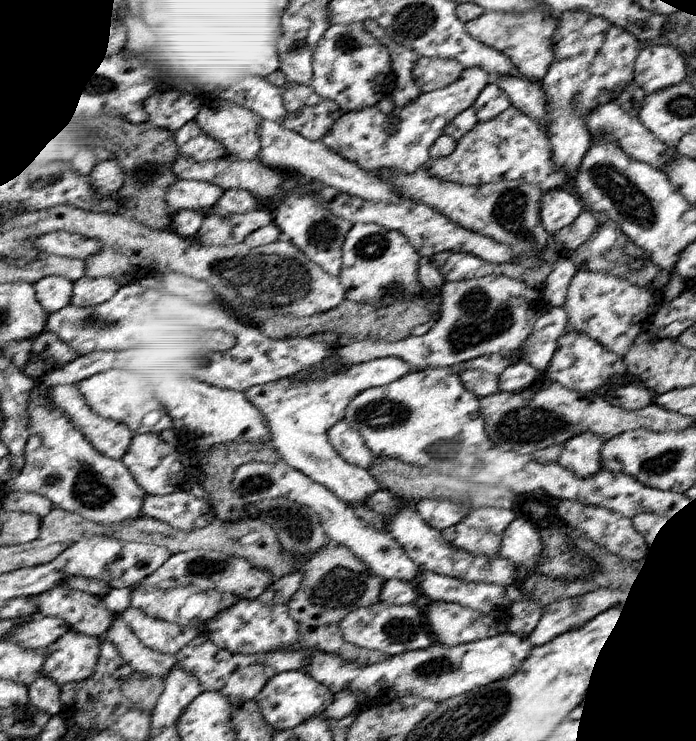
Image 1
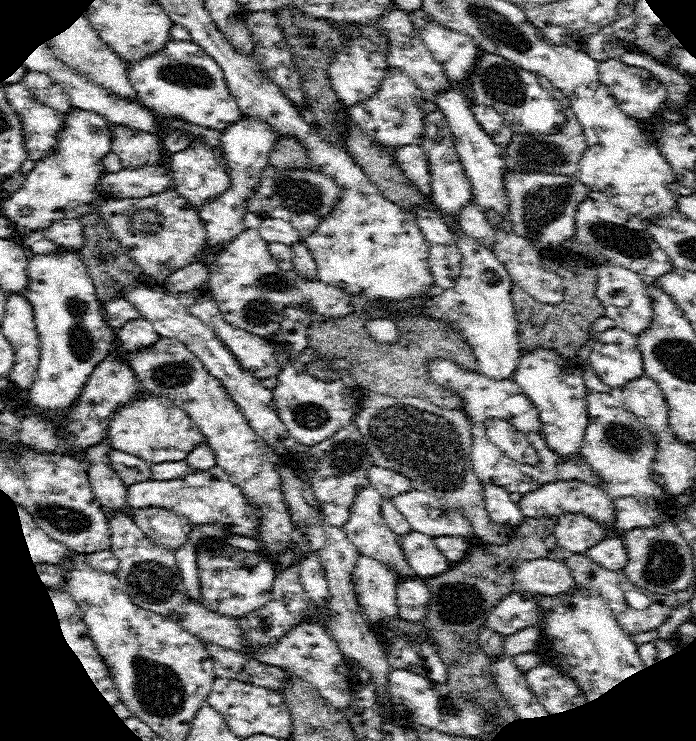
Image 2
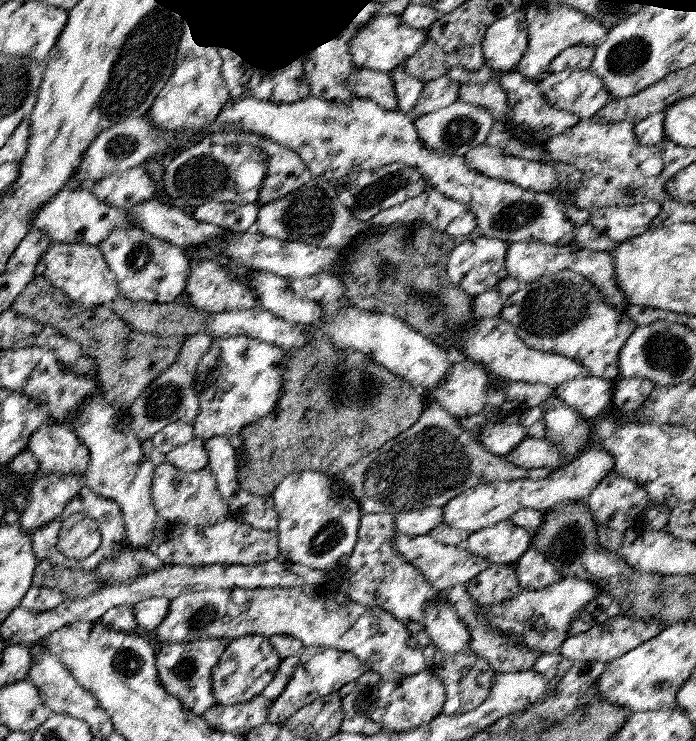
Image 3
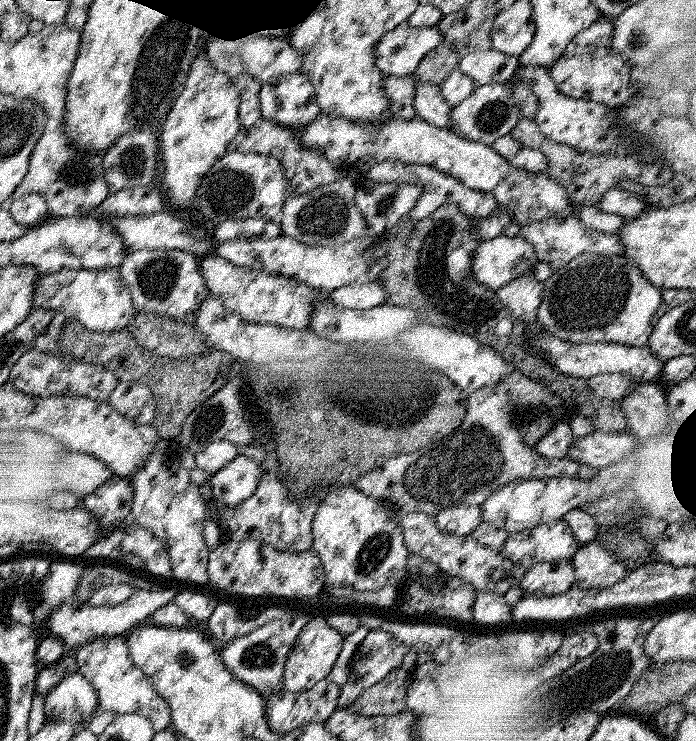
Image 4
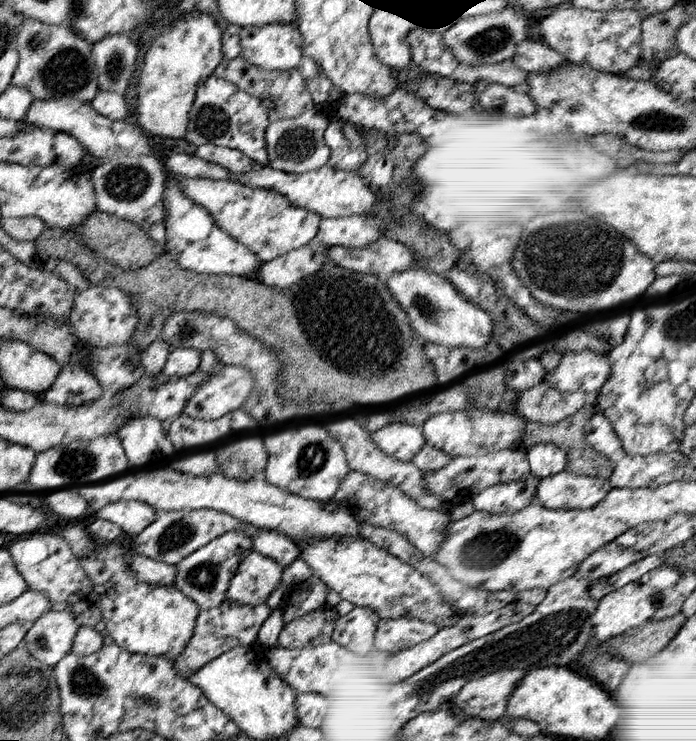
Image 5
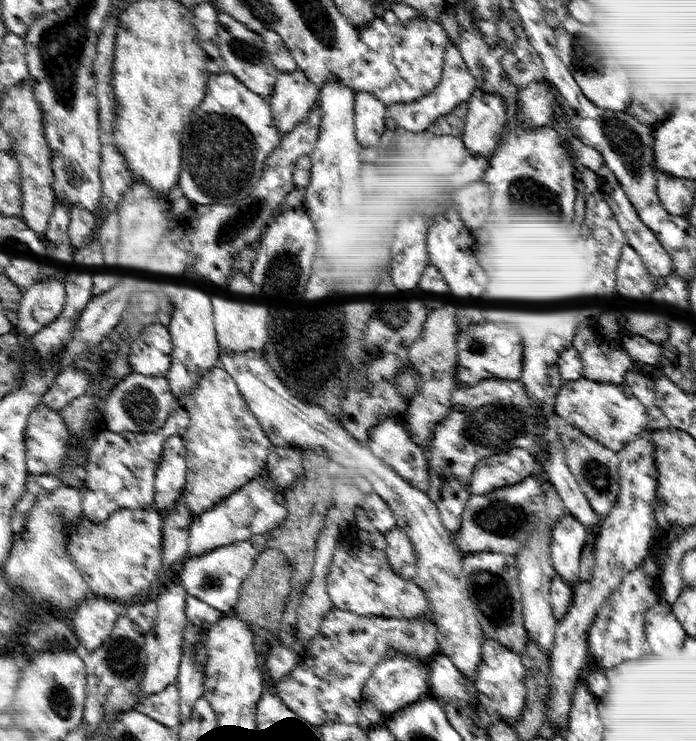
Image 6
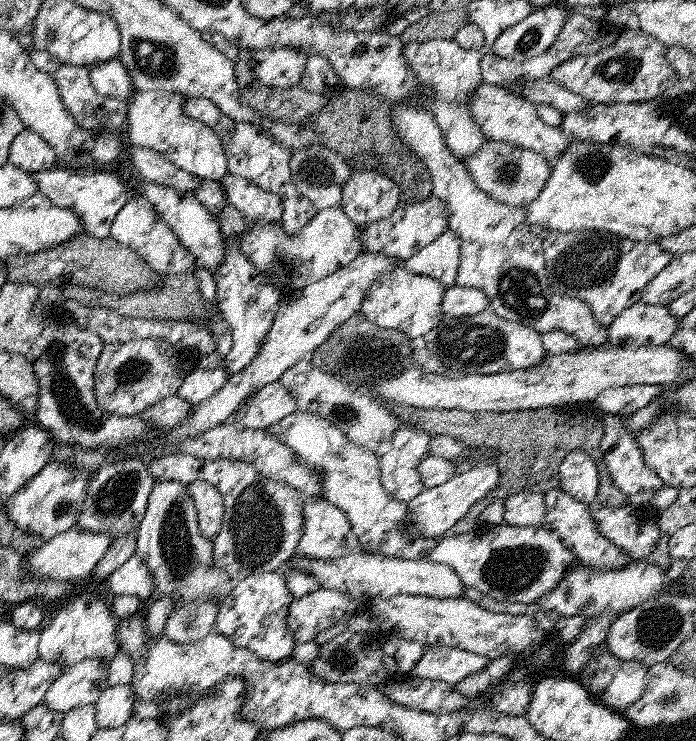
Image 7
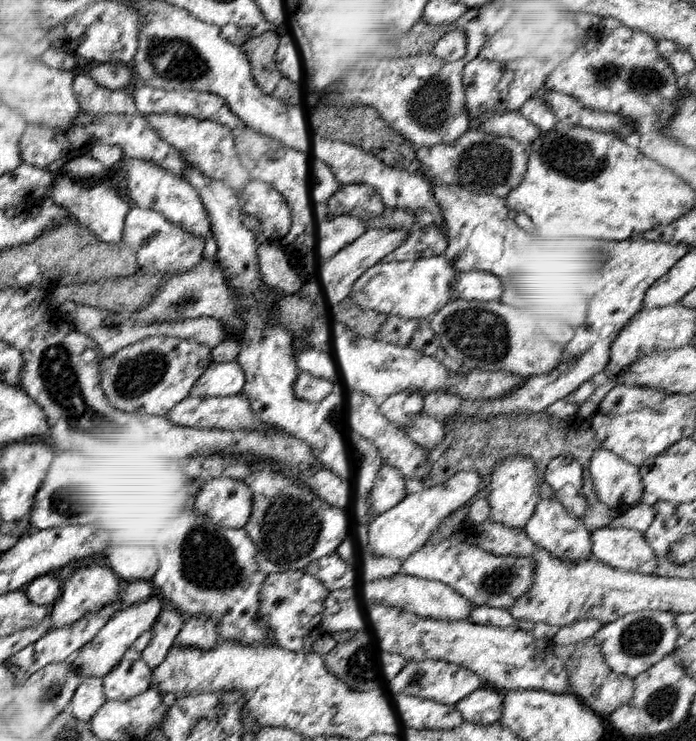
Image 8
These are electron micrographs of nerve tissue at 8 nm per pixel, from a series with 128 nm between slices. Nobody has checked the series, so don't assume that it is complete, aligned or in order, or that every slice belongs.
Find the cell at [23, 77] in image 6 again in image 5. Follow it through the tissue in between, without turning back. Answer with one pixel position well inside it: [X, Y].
[679, 77]

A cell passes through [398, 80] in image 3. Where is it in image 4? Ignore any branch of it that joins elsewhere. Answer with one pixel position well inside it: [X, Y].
[428, 103]

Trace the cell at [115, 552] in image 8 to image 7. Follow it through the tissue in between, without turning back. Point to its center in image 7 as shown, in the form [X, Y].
[133, 578]

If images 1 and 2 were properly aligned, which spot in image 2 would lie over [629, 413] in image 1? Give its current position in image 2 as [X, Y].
[195, 137]

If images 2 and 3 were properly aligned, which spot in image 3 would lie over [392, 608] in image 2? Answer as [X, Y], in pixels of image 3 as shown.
[529, 599]

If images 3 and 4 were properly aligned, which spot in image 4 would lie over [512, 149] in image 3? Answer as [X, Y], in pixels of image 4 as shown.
[531, 140]

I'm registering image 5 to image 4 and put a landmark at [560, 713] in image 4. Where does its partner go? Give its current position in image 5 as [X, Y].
[494, 668]

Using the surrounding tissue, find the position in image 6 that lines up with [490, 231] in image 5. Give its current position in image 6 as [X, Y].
[205, 233]

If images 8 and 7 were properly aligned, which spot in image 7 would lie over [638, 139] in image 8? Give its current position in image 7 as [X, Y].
[646, 139]

